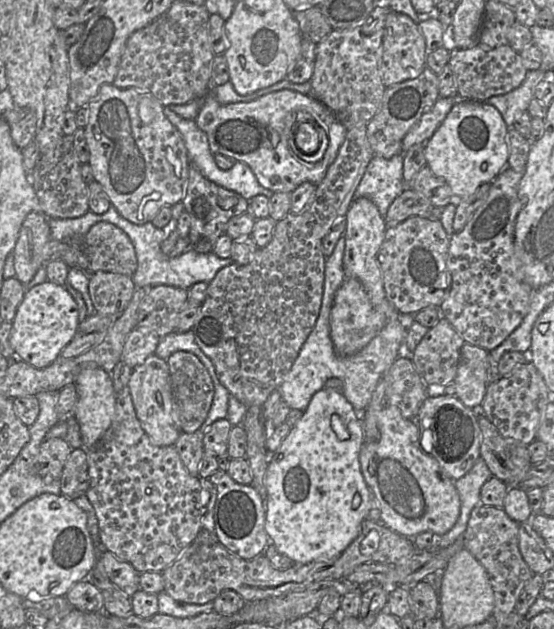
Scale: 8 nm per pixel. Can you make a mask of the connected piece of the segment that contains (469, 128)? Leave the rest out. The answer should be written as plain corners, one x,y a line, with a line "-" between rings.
459,99
434,135
425,144
427,165
437,177
443,178
448,183
456,200
474,194
481,185
491,183
507,167
509,157
508,126
497,108
487,102

